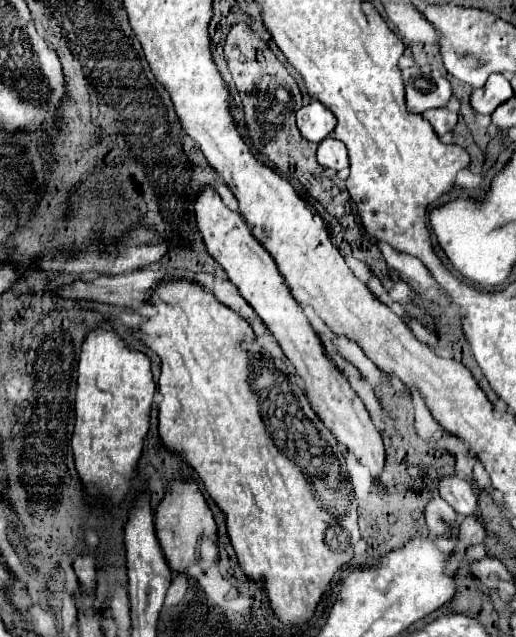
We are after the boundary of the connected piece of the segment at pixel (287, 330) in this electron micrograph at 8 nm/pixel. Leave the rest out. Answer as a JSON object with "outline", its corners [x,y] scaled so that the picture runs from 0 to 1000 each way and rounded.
{"outline":[[[409,294],[393,297],[393,303],[382,309],[378,341],[405,400],[432,419],[432,425],[444,432],[444,441],[463,454],[471,469],[510,501],[517,516],[541,535],[556,564],[572,573],[576,589],[591,598],[603,639],[614,645],[634,673],[653,686],[653,692],[665,702],[680,705],[692,714],[696,727],[707,730],[723,749],[734,749],[746,727],[738,680],[723,667],[719,651],[696,620],[680,611],[672,592],[649,576],[649,570],[641,570],[618,526],[603,513],[599,498],[564,466],[564,457],[545,435],[533,407],[525,407],[521,394],[486,369],[475,344],[463,334],[448,331]]]}

